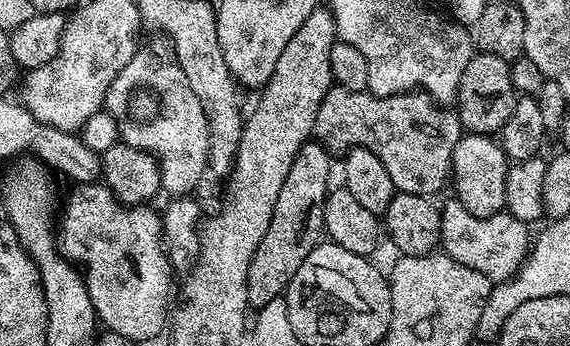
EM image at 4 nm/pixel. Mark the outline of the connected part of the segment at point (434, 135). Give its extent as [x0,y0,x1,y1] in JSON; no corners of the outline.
[314,86,461,197]

